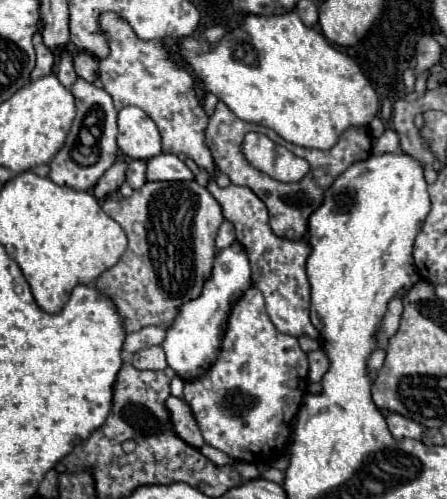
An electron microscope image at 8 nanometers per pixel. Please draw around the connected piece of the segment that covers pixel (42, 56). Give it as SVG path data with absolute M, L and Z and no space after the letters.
M40 33L34 35L34 49L36 49L36 67L34 67L30 79L40 79L40 77L52 73L54 55L52 55L52 51L42 43Z

